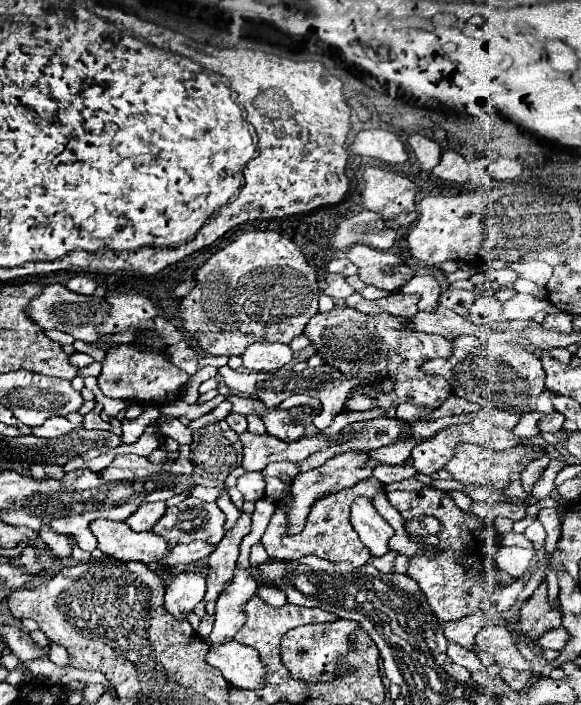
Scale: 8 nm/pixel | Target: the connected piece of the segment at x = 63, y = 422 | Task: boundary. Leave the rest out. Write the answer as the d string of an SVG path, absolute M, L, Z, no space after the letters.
M51 417L51 419L47 419L41 427L33 427L31 433L37 435L37 437L55 439L55 437L63 437L63 435L71 433L73 427L75 427L75 425L73 425L69 419L65 419L65 417Z

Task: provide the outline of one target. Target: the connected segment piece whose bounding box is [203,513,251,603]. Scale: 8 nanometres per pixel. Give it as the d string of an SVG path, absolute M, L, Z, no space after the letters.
M243 513L237 525L231 529L231 533L227 533L217 545L217 549L213 551L213 555L209 555L207 563L213 569L213 573L207 577L207 591L205 591L203 603L217 601L227 581L233 579L235 563L239 557L239 543L249 533L249 529L251 529L251 515Z

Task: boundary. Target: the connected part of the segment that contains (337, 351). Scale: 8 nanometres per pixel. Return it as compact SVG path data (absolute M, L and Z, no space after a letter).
M337 305L329 313L317 313L313 319L309 319L305 335L317 345L317 353L323 355L325 363L333 365L345 375L371 377L381 373L381 379L393 377L393 391L389 395L377 395L377 403L381 409L385 409L387 417L397 417L395 409L405 401L421 407L439 407L451 393L451 387L443 377L427 375L421 369L421 365L429 359L449 357L451 341L441 335L409 331L403 327L403 323L403 317L393 317L387 313L365 315L347 305Z

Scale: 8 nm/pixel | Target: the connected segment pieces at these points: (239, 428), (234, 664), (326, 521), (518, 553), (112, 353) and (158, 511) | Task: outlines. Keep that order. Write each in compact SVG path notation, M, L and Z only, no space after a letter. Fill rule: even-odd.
M229 413L225 421L227 421L227 423L233 427L233 431L235 431L235 433L239 433L239 435L247 429L247 421L245 421L245 417L243 417L243 415L239 415L239 413Z
M227 641L223 645L211 645L207 663L213 663L229 685L241 689L261 689L265 687L265 665L253 647L241 645L237 641Z
M281 475L279 477L287 487L285 491L285 497L281 497L277 503L275 503L275 513L269 521L269 527L265 531L265 535L261 537L261 543L265 547L265 551L269 553L269 557L275 557L275 559L299 559L299 557L305 557L309 553L321 557L321 559L329 559L333 563L339 563L339 561L351 561L353 565L365 565L371 558L369 550L364 547L363 543L357 539L357 533L353 531L353 527L350 523L350 508L351 503L357 499L357 497L367 497L367 499L373 499L377 493L385 491L385 485L375 479L375 477L369 477L349 489L341 489L333 495L327 495L327 497L321 497L317 499L317 503L313 503L311 507L311 513L307 517L307 523L303 527L301 533L297 535L289 535L287 533L287 513L285 509L289 505L293 505L293 495L291 495L291 485L293 485L293 477L289 475Z
M500 545L493 560L498 568L502 585L508 586L511 584L511 580L523 579L523 575L529 569L531 557L533 557L533 549L523 549L517 545L513 545L513 547ZM509 573L513 573L513 577Z
M135 343L127 345L113 345L107 349L103 369L97 377L99 389L113 399L123 399L123 401L137 401L145 405L165 405L179 399L183 387L187 385L189 375L181 371L177 365L173 365L167 357L167 353L149 353L143 347Z
M161 501L155 503L141 503L141 507L125 521L133 531L151 531L153 523L157 523L157 519L161 519L161 515L165 513L167 505Z

